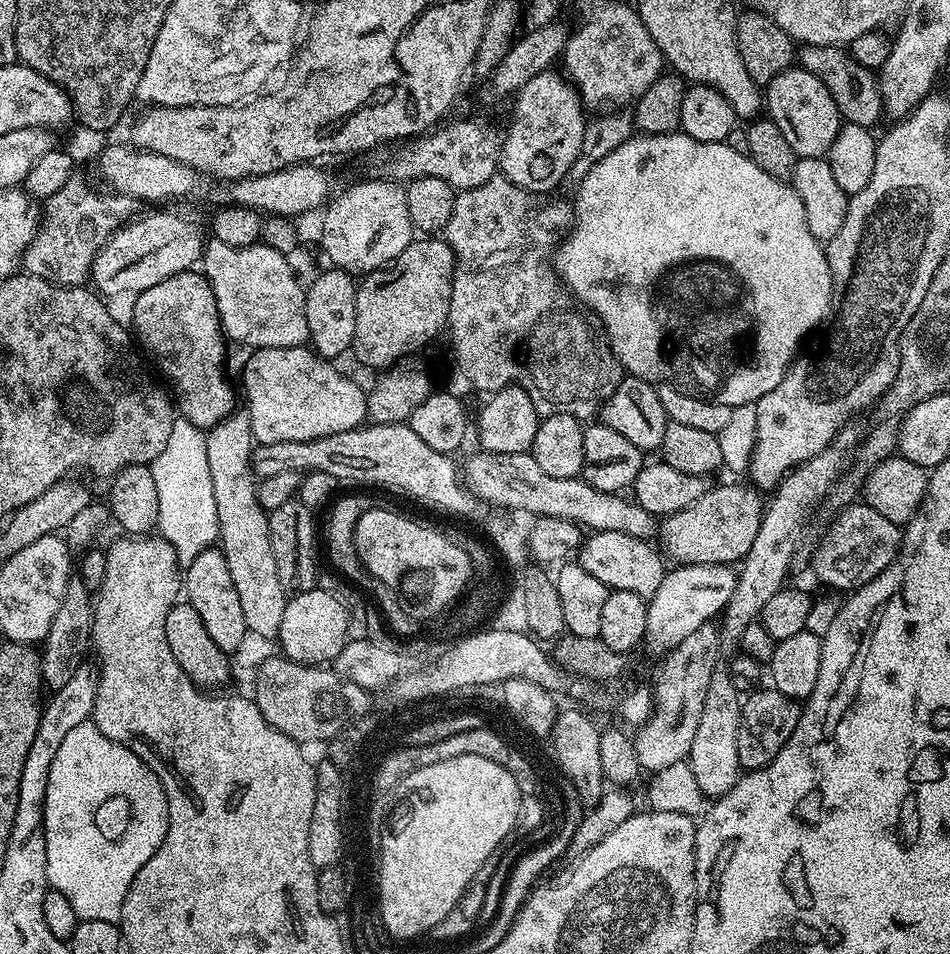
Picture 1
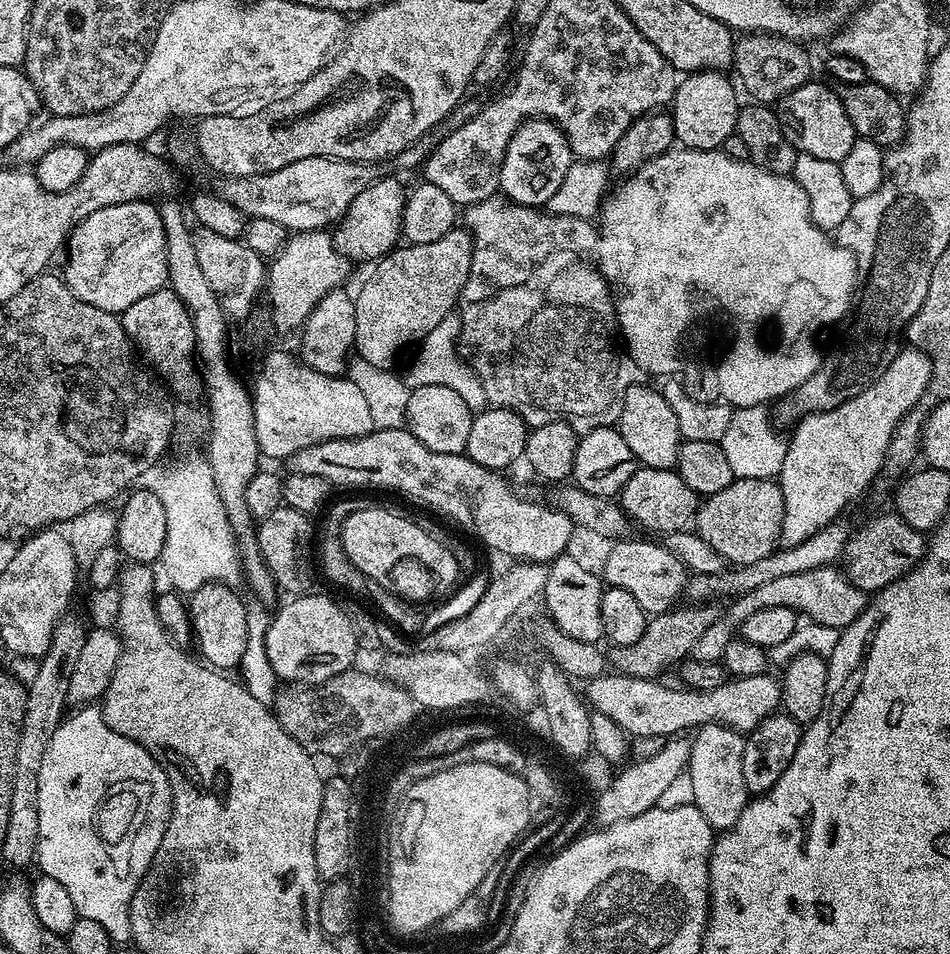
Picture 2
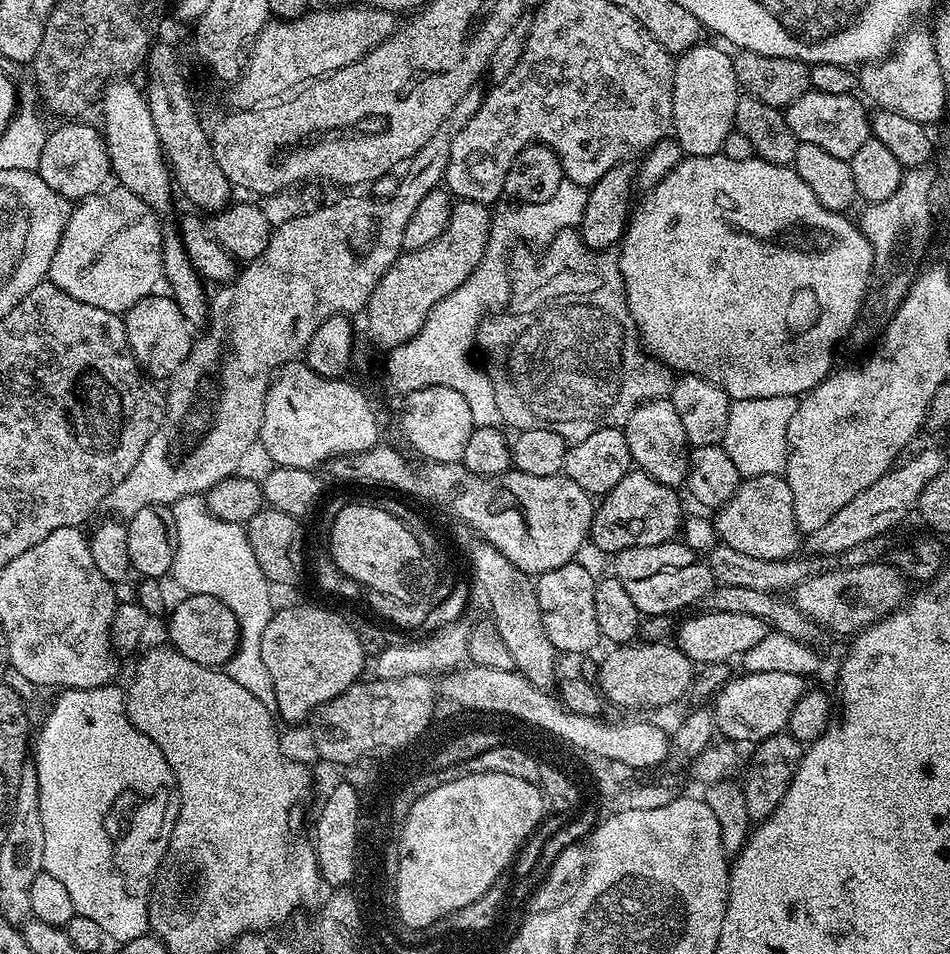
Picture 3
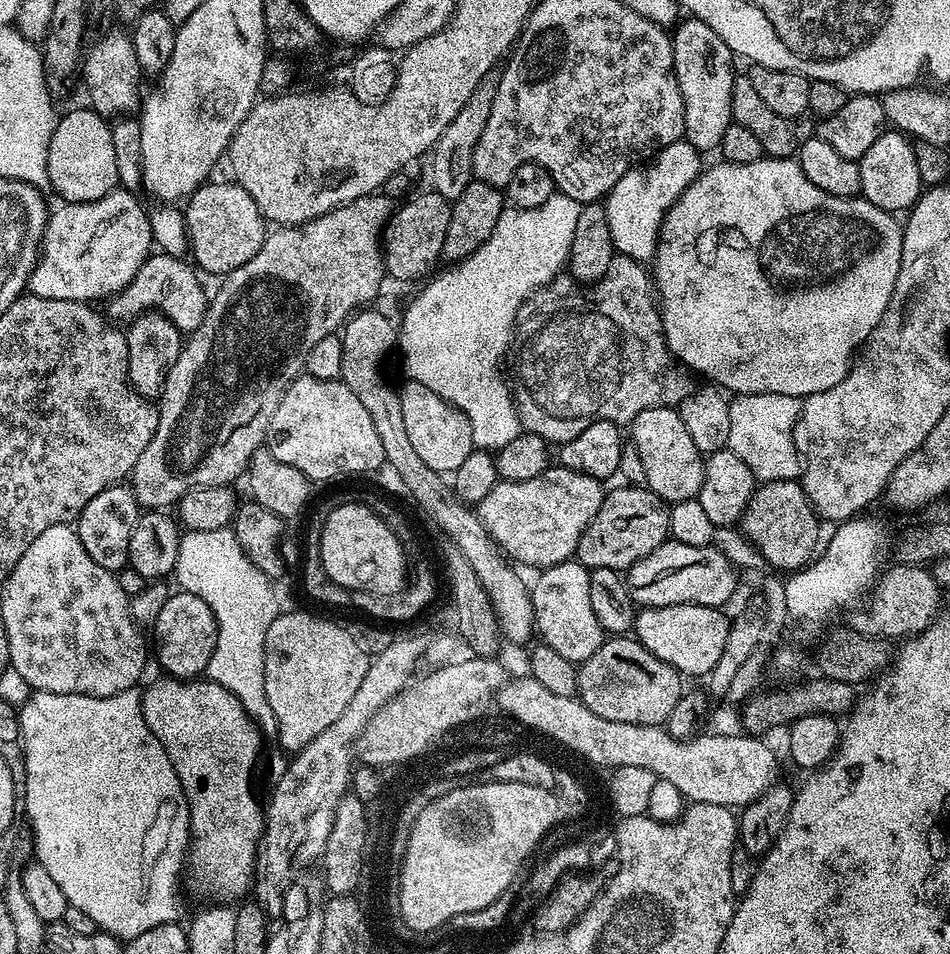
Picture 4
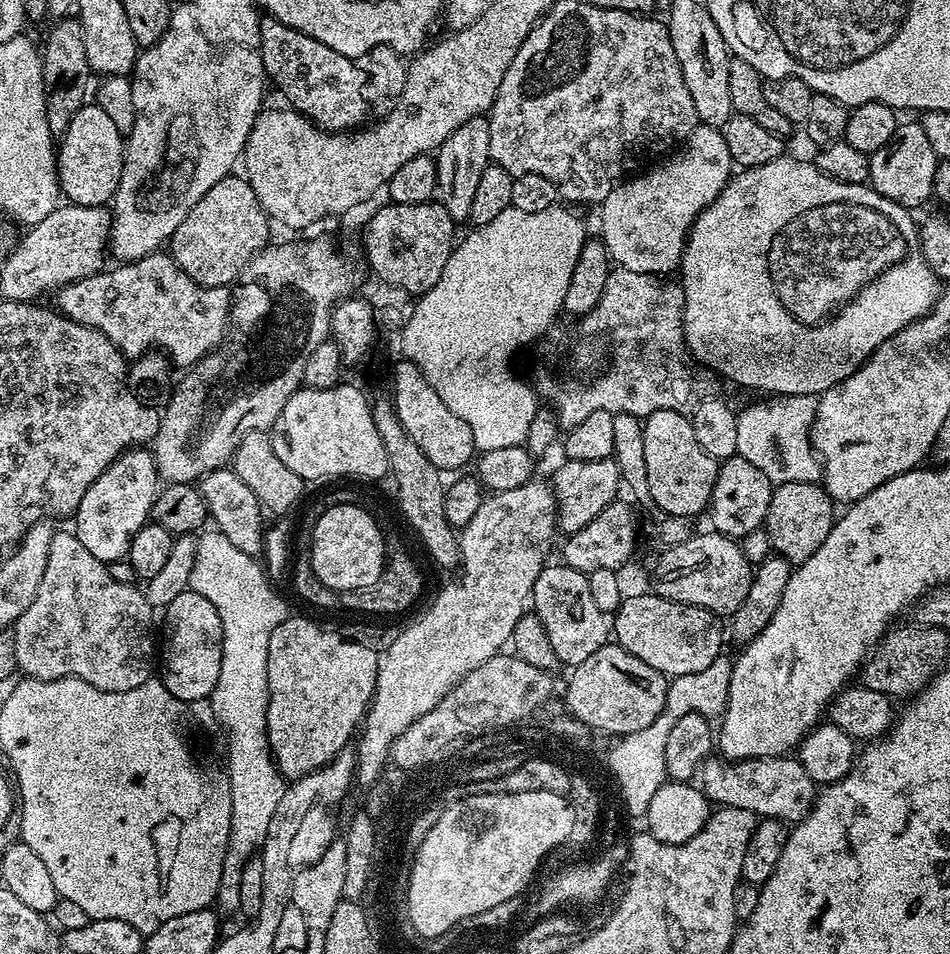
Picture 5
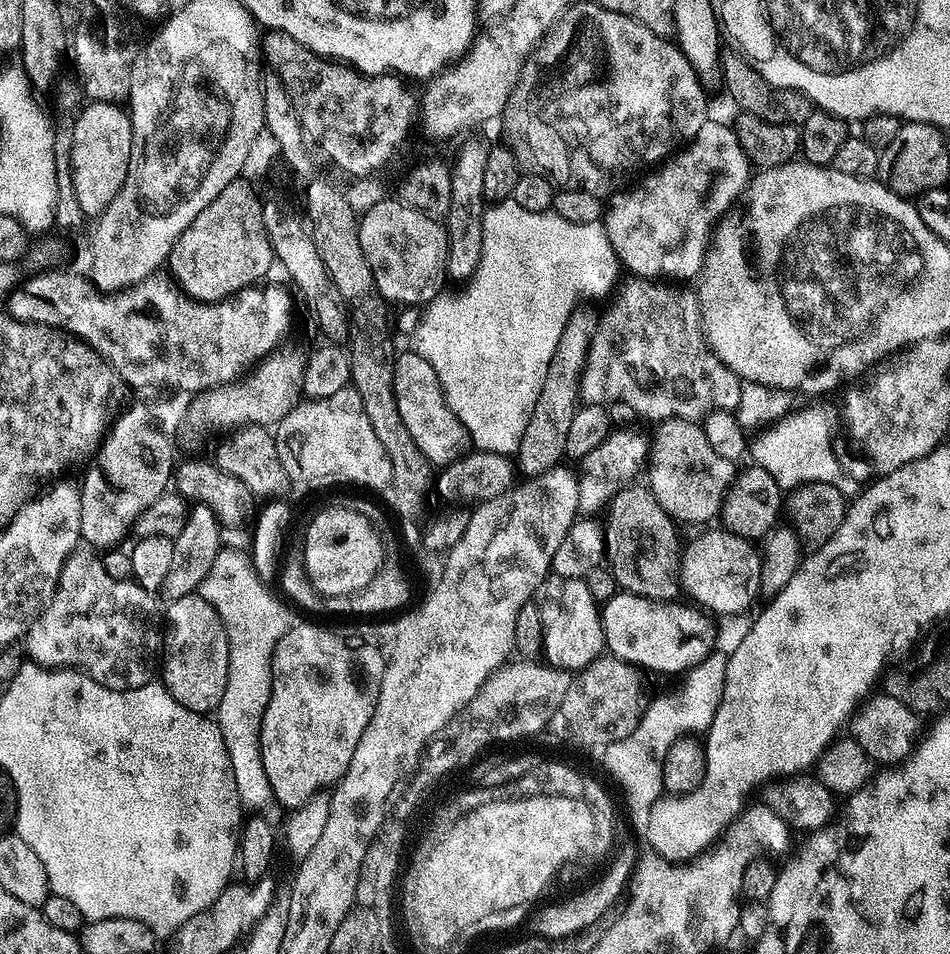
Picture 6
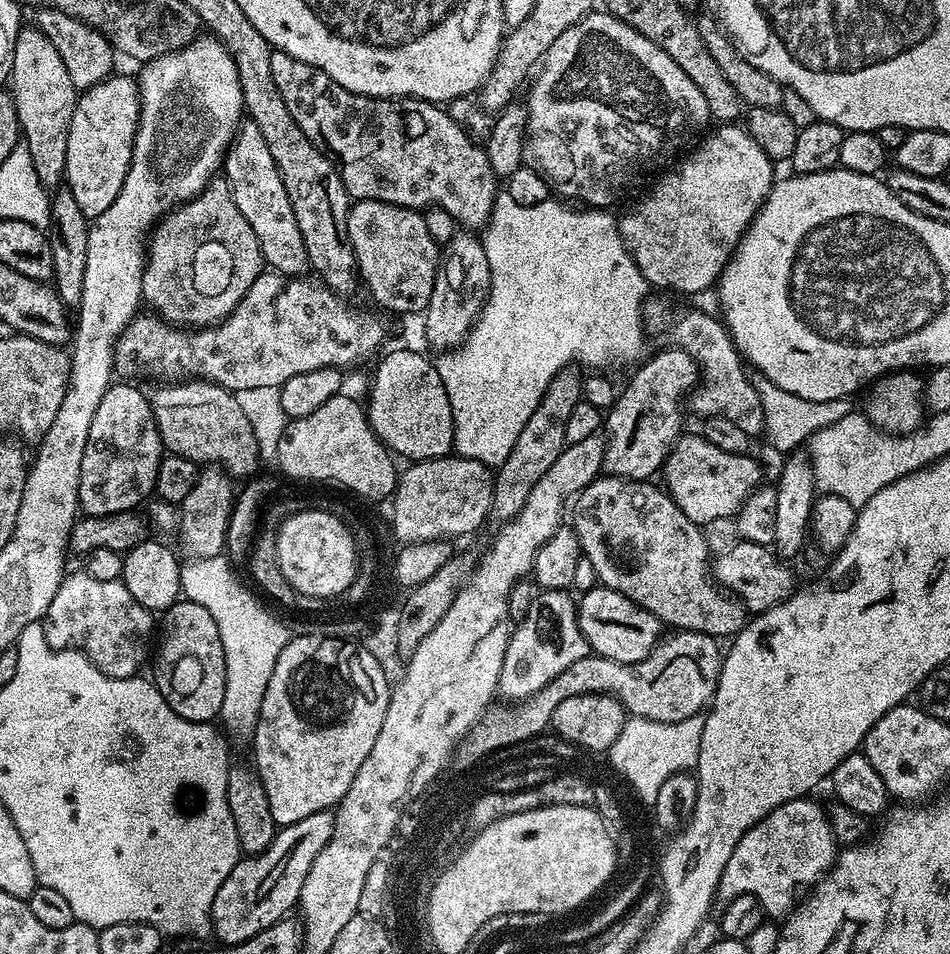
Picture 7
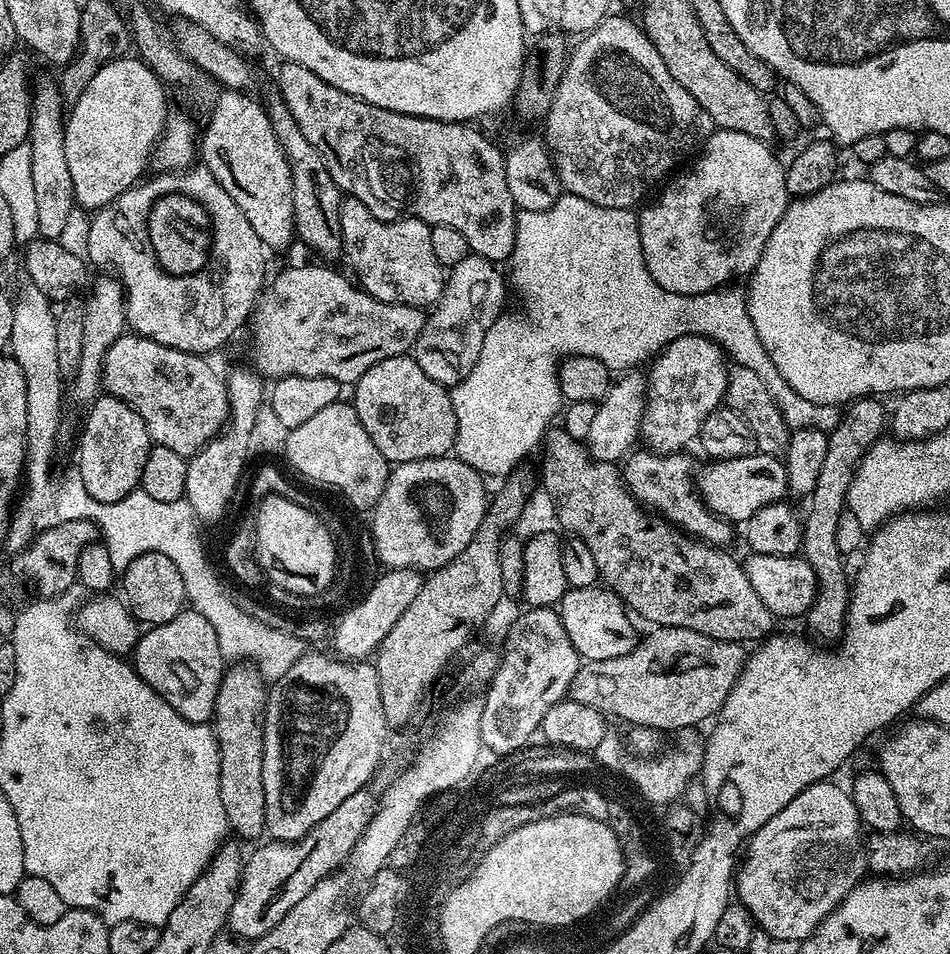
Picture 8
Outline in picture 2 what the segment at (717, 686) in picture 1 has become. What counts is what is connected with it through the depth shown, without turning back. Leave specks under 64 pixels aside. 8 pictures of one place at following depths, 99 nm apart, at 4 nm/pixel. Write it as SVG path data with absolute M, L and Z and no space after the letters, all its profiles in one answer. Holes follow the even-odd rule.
M704 724L695 731L691 744L686 771L692 778L693 804L702 811L713 831L727 831L736 824L750 799L742 771L745 737L724 724Z

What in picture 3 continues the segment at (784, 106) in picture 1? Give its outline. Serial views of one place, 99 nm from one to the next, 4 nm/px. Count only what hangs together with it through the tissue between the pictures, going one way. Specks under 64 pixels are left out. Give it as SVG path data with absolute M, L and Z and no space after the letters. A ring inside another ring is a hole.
M809 90L802 94L802 98L783 109L783 113L790 130L794 130L801 144L818 146L821 150L834 154L834 158L850 162L854 154L858 154L862 142L870 138L870 112L869 109L864 109L863 103L865 104L865 101L859 95L851 92L822 94L818 90Z

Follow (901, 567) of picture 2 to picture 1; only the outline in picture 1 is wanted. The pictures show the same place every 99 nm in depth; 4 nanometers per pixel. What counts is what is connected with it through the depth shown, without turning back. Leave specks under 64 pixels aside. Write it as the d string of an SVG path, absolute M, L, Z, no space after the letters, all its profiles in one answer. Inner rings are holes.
M863 502L849 505L829 524L832 525L825 530L820 545L812 552L812 572L832 590L839 590L843 584L853 584L856 589L866 586L878 578L900 552L901 525L890 522L890 518Z

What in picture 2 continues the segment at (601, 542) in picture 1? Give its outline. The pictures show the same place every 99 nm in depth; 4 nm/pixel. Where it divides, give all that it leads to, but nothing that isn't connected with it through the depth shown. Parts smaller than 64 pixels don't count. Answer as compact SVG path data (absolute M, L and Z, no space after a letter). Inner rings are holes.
M620 538L613 543L602 571L603 583L613 588L630 590L630 595L636 599L638 606L642 606L644 612L667 612L679 601L676 599L680 595L685 595L690 577L688 568L660 542L651 544L648 540L630 539Z

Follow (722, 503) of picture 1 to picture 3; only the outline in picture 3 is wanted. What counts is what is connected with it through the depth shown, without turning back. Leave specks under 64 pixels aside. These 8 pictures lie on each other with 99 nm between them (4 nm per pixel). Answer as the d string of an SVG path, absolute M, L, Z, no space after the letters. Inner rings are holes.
M762 474L741 479L730 502L715 513L714 525L719 543L751 557L786 559L795 557L802 548L802 533L794 518L794 494L790 494L783 475Z

